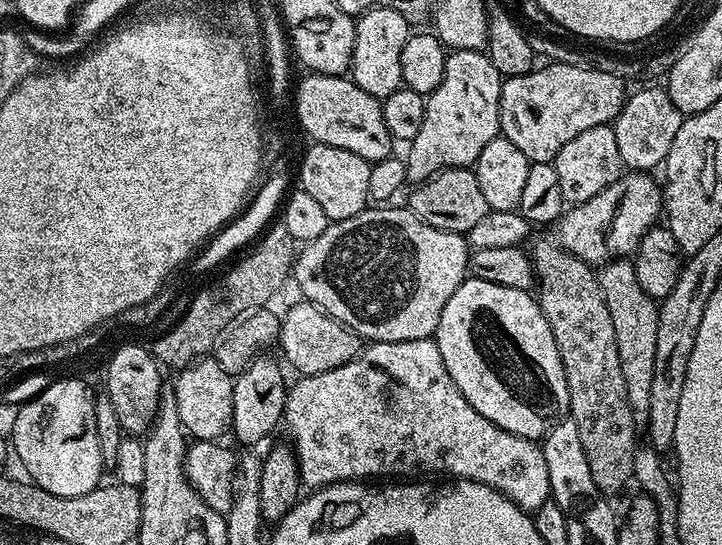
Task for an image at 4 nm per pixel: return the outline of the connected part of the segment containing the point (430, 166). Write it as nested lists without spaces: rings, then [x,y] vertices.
[[[452,50],[446,58],[446,70],[439,86],[426,96],[426,118],[422,131],[407,145],[408,178],[423,182],[443,168],[467,168],[475,165],[486,142],[501,135],[500,85],[502,77],[487,51]]]

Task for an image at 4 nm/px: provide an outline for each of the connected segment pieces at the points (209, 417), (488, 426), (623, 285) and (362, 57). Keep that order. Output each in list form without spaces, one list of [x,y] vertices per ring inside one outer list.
[[[203,358],[175,373],[176,381],[171,385],[174,398],[178,398],[178,418],[185,433],[193,441],[219,441],[220,435],[232,427],[234,414],[233,373],[222,370],[214,358]]]
[[[435,339],[427,340],[411,340],[410,342],[372,342],[367,345],[357,356],[350,362],[346,362],[346,366],[334,366],[334,370],[326,370],[326,374],[314,374],[313,376],[300,376],[296,385],[288,388],[288,397],[284,403],[284,418],[282,421],[283,431],[288,431],[287,439],[290,441],[290,447],[296,454],[298,462],[298,470],[300,471],[300,483],[305,489],[315,490],[325,488],[327,484],[342,484],[345,482],[368,482],[373,478],[371,476],[384,476],[380,478],[416,478],[419,472],[437,472],[440,478],[455,478],[457,480],[473,480],[474,482],[482,482],[486,486],[490,486],[494,490],[498,490],[506,498],[510,498],[519,508],[523,508],[525,512],[532,514],[536,509],[541,508],[544,504],[549,503],[552,491],[550,490],[550,470],[546,470],[546,458],[544,457],[544,449],[535,440],[527,440],[521,436],[510,434],[506,430],[502,430],[502,426],[496,426],[494,422],[490,422],[486,418],[482,418],[482,414],[478,414],[478,410],[474,410],[474,406],[470,406],[470,402],[466,402],[466,398],[462,394],[462,390],[458,390],[458,386],[454,386],[454,378],[450,378],[450,374],[446,370],[446,362],[442,362],[442,354],[438,354],[438,346]]]
[[[621,258],[609,261],[599,269],[602,298],[610,310],[610,322],[614,322],[614,338],[618,342],[618,362],[622,362],[622,378],[626,381],[626,398],[637,421],[648,418],[650,406],[650,382],[654,382],[654,346],[658,339],[657,301],[652,299],[638,282],[635,263]]]
[[[373,6],[356,20],[350,78],[362,90],[366,90],[366,94],[375,96],[381,102],[403,85],[402,46],[406,46],[410,35],[408,27],[408,17],[387,6]]]

